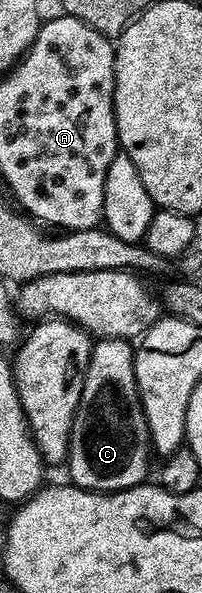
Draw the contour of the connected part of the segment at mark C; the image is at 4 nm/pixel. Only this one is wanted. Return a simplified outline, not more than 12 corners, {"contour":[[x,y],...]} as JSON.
{"contour":[[98,338],[69,481],[141,486],[152,459],[135,347]]}

